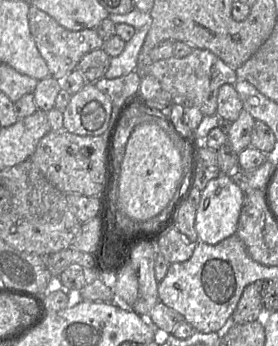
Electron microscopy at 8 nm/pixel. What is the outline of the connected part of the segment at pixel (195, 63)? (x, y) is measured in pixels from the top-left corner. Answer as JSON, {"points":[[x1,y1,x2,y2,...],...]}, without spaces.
{"points":[[194,49,183,58,159,60,148,66,148,75,155,77,161,86,173,95,190,101,203,116,216,115,217,95,223,85,238,82,236,71,208,50]]}

